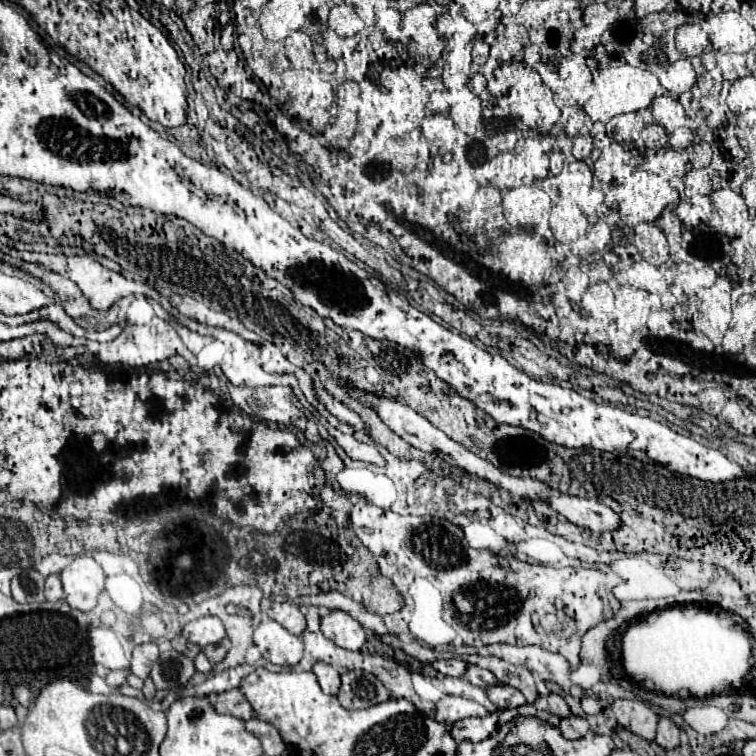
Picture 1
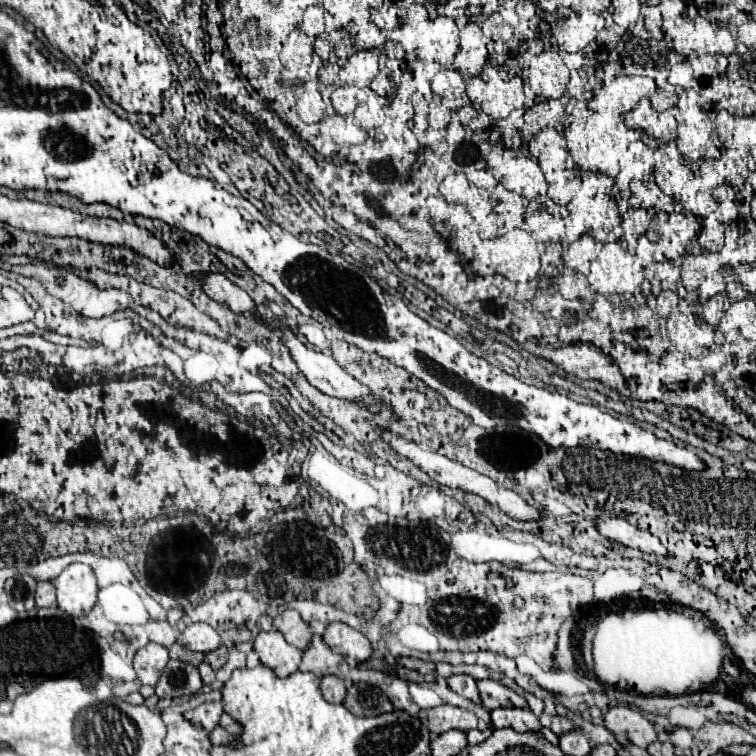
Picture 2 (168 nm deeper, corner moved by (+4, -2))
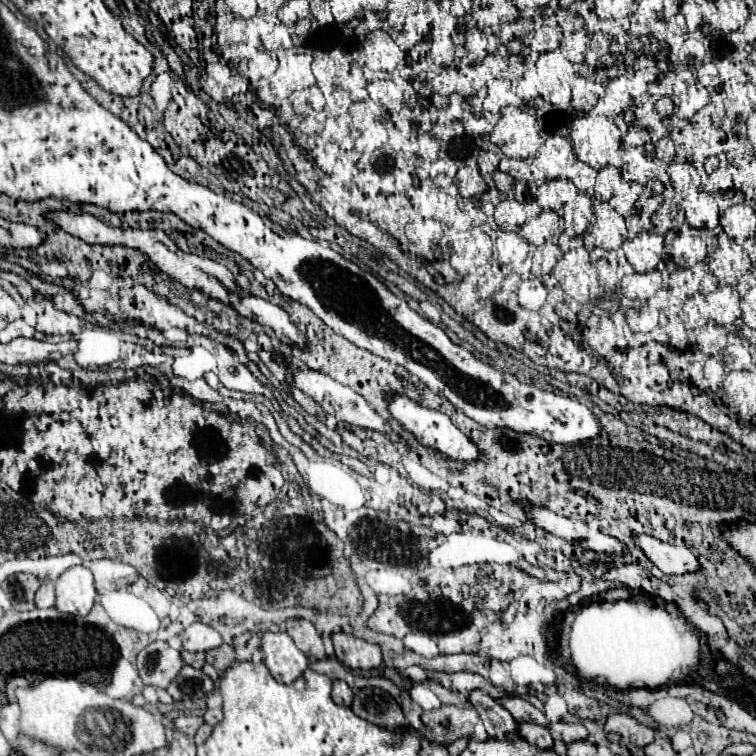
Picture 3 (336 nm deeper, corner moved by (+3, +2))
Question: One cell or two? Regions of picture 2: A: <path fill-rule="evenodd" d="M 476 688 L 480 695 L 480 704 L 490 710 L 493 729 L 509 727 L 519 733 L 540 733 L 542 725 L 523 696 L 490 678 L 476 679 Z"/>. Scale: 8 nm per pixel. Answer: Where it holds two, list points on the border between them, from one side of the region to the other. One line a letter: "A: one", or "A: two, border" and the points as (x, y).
A: two, border (527, 707), (500, 706), (494, 707), (490, 711)

